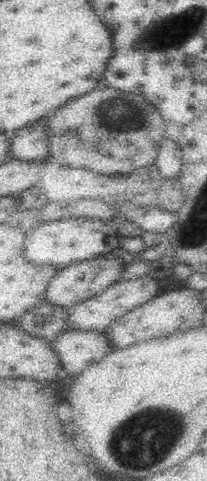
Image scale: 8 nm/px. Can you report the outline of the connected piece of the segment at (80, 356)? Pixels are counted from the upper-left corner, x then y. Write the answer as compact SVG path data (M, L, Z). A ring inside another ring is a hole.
M64 330L50 343L61 366L60 385L113 350L104 331Z

